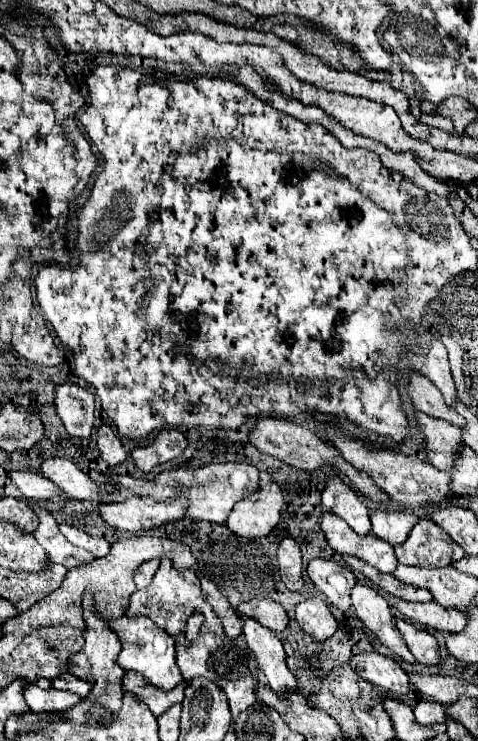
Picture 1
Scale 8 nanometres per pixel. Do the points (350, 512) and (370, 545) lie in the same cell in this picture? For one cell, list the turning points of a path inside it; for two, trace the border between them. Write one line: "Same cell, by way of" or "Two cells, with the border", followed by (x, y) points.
Two cells, with the border (323, 512), (330, 512), (344, 519), (355, 531), (355, 534), (361, 536), (373, 534)

